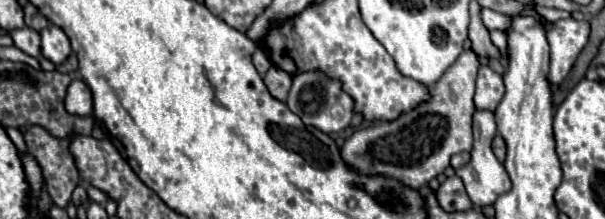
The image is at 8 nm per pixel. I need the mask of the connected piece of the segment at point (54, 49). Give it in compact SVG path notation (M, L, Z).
M48 25L44 31L40 31L40 37L42 37L42 55L54 65L62 63L70 55L70 41L60 27Z

